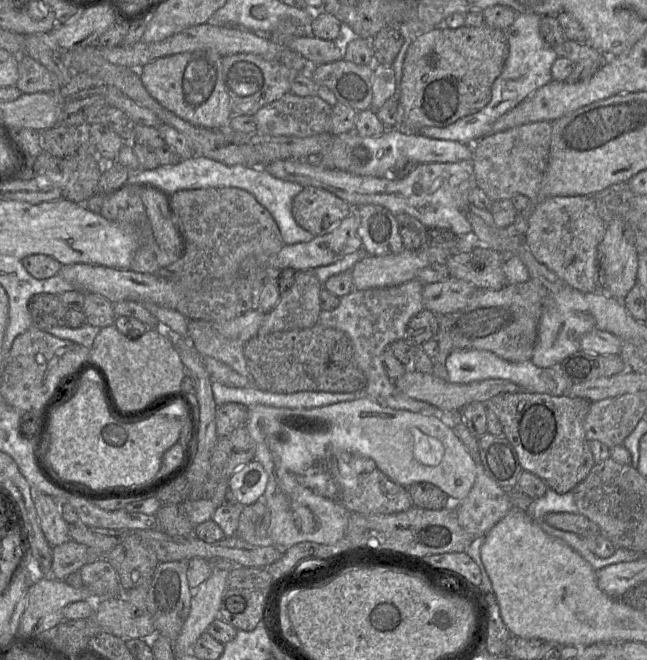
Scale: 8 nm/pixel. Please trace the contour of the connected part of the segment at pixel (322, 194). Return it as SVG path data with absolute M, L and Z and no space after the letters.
M305 186L292 202L295 221L314 236L323 235L336 228L353 207L323 188Z

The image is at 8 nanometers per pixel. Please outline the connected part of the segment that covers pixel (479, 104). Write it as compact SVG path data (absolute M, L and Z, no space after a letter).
M486 24L478 27L463 25L456 29L448 28L444 25L434 27L426 32L418 34L414 37L412 43L409 45L405 54L403 62L403 71L400 82L400 94L399 103L402 107L402 119L401 125L397 128L402 132L418 132L423 127L434 126L434 127L446 127L457 120L473 114L483 107L485 107L491 100L491 87L496 78L501 74L503 66L508 54L508 41L507 31L491 28Z

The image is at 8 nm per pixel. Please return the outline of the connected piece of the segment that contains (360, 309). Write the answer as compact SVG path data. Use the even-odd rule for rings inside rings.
M413 279L395 286L353 290L340 298L340 304L334 310L322 310L318 323L343 331L350 337L357 365L367 379L363 392L365 395L391 409L440 415L436 407L400 392L395 386L395 380L389 378L382 363L384 351L393 342L406 338L409 320L424 309L423 286L418 279Z

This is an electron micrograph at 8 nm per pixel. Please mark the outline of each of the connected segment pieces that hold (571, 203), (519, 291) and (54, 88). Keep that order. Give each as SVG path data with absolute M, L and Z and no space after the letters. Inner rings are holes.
M592 195L556 196L535 202L529 211L529 225L524 237L536 260L545 265L568 286L584 292L597 291L596 269L599 245L606 224L598 214Z
M532 278L522 283L507 283L501 289L477 288L464 308L444 314L449 319L453 348L490 351L515 363L531 361L540 318L548 297L548 290Z
M26 54L18 55L18 73L16 87L22 93L59 92L61 88L57 75Z

